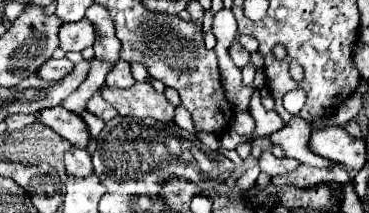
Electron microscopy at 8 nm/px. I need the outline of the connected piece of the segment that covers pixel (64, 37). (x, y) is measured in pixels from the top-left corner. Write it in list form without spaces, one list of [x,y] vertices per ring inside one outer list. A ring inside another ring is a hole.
[[[81,19],[77,23],[63,23],[59,29],[59,47],[63,51],[83,51],[91,47],[95,41],[95,31],[89,19]]]

